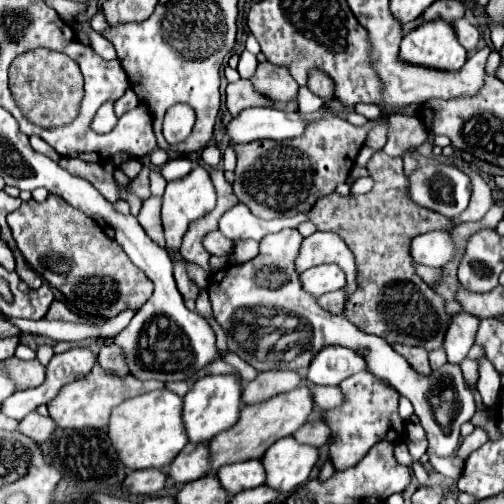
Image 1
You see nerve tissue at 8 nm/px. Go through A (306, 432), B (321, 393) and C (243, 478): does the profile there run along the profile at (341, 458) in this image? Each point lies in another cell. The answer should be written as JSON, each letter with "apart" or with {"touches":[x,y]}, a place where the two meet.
{"A":{"touches":[329,429]},"B":{"touches":[341,404]},"C":"apart"}

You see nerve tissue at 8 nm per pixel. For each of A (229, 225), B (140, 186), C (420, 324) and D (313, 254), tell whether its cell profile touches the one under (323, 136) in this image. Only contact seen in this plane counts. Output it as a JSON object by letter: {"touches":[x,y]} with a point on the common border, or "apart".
{"A":{"touches":[269,219]},"B":"apart","C":{"touches":[319,198]},"D":"apart"}

